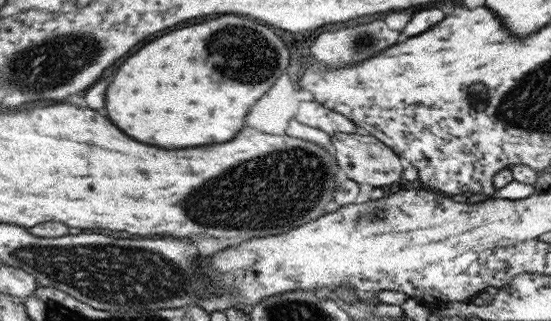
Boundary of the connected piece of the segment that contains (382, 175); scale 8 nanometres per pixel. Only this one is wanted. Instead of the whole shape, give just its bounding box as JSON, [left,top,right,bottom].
[330,133,403,187]

